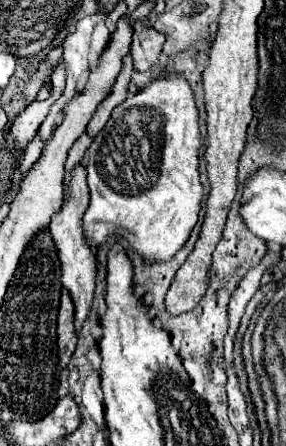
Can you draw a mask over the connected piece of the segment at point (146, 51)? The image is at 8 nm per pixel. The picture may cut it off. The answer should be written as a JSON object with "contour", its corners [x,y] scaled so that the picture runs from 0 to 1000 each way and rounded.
{"contour":[[[483,49],[469,58],[469,94],[455,108],[455,121],[469,130],[469,152],[483,161],[524,157],[552,139],[566,99],[573,99],[573,81],[552,67]]]}

